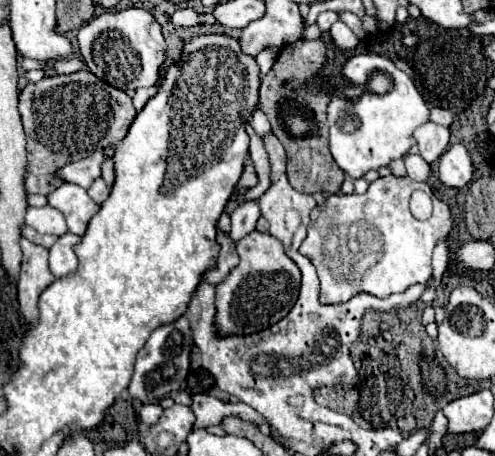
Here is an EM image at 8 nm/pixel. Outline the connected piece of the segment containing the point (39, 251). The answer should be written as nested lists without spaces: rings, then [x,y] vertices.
[[[22,239],[22,269],[18,279],[18,303],[26,321],[38,319],[38,297],[56,277],[48,269],[48,249]]]

